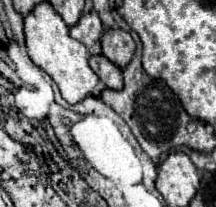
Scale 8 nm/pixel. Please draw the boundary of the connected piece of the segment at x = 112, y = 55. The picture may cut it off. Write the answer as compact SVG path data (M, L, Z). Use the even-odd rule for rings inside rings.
M112 28L102 36L102 54L118 68L124 68L132 60L134 50L136 44L132 36L120 28Z

